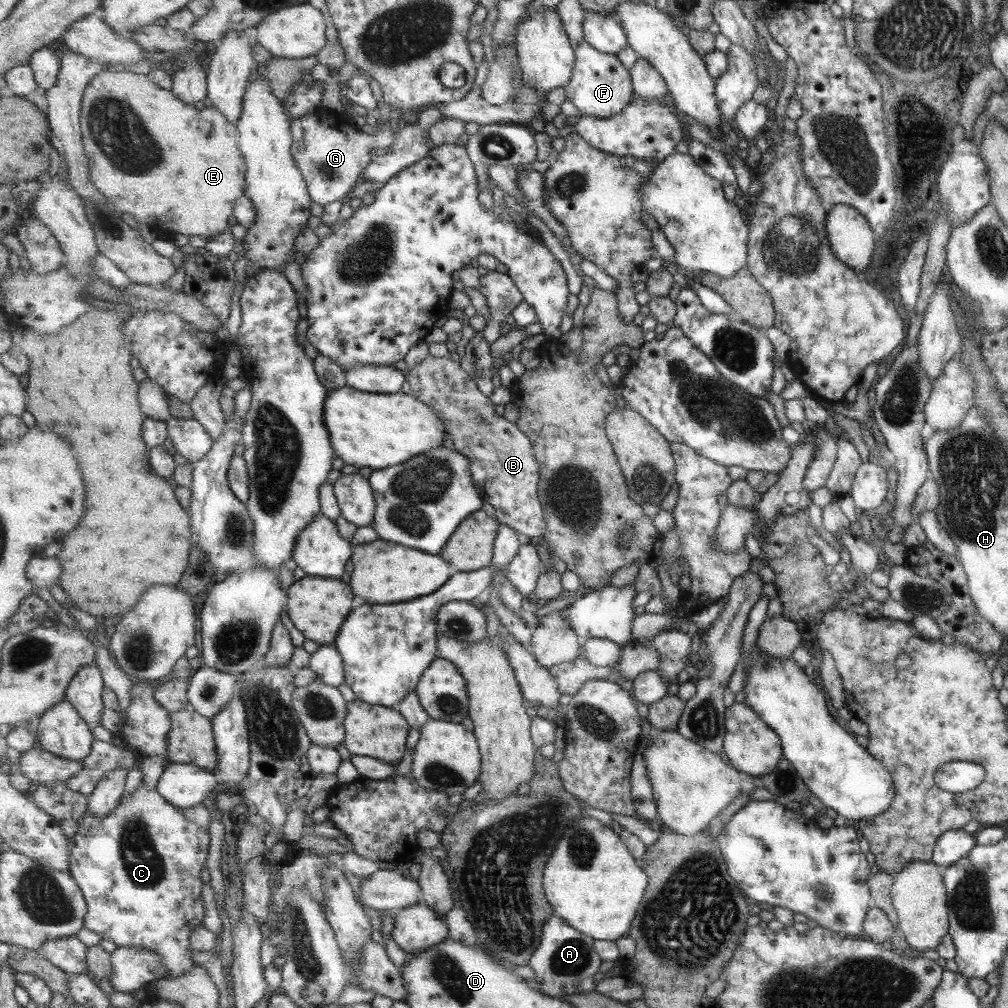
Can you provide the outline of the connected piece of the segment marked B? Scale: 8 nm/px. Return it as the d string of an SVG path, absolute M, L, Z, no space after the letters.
M429 355L425 363L410 369L408 383L411 396L437 411L452 436L454 447L469 459L473 480L484 500L494 507L496 519L532 541L547 537L548 520L538 495L541 465L537 463L532 440L516 423L495 412L493 402L481 393L460 361Z

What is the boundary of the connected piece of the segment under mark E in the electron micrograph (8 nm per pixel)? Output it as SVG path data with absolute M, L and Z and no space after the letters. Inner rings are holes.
M101 71L93 77L91 84L84 92L82 104L81 128L84 149L87 158L90 160L90 171L93 184L100 190L108 202L121 213L129 213L137 222L143 222L153 228L163 228L172 234L185 234L187 236L203 236L208 239L217 236L224 230L229 229L229 216L233 216L233 209L236 200L246 194L248 164L244 153L240 149L240 132L237 123L227 120L221 111L215 106L204 109L197 109L194 105L187 104L181 100L172 90L160 88L148 74L138 74L129 71Z

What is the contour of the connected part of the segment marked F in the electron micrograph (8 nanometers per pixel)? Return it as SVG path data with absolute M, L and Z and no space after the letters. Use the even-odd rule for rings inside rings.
M584 40L576 48L576 67L572 82L565 86L565 94L573 101L583 116L611 119L630 106L636 97L632 73L619 61L616 54L601 52Z

